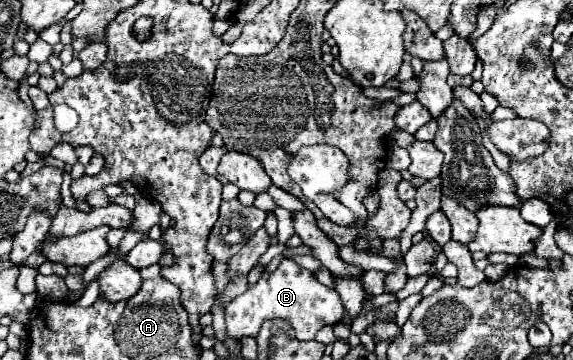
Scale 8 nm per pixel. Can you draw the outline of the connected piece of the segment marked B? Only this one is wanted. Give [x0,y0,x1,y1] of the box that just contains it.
[226,259,344,340]

